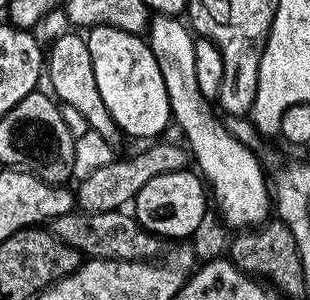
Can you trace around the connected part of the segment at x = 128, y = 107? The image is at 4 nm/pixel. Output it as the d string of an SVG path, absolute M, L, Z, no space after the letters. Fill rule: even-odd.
M93 26L86 35L89 56L93 56L93 76L97 76L97 92L109 108L120 131L131 138L155 140L168 125L172 125L169 92L165 92L165 80L161 80L161 68L153 60L153 52L138 34L130 34L115 26Z

